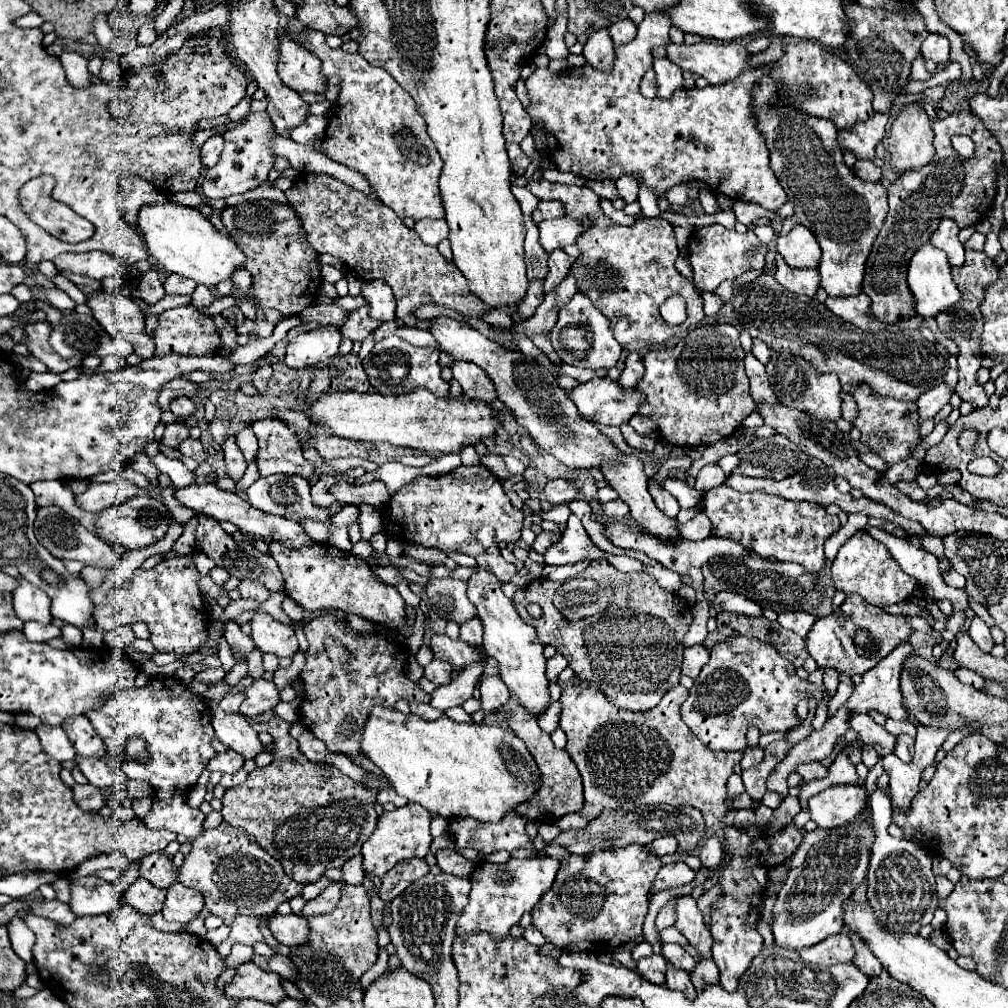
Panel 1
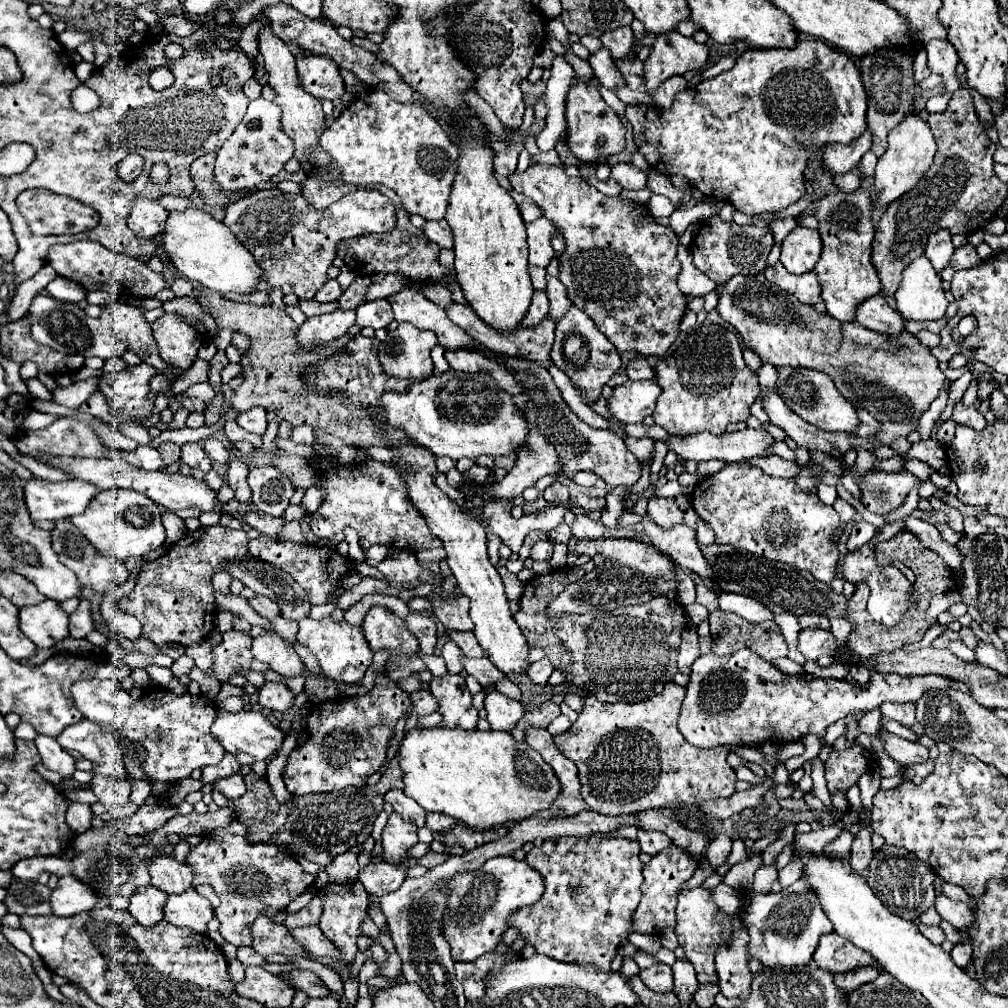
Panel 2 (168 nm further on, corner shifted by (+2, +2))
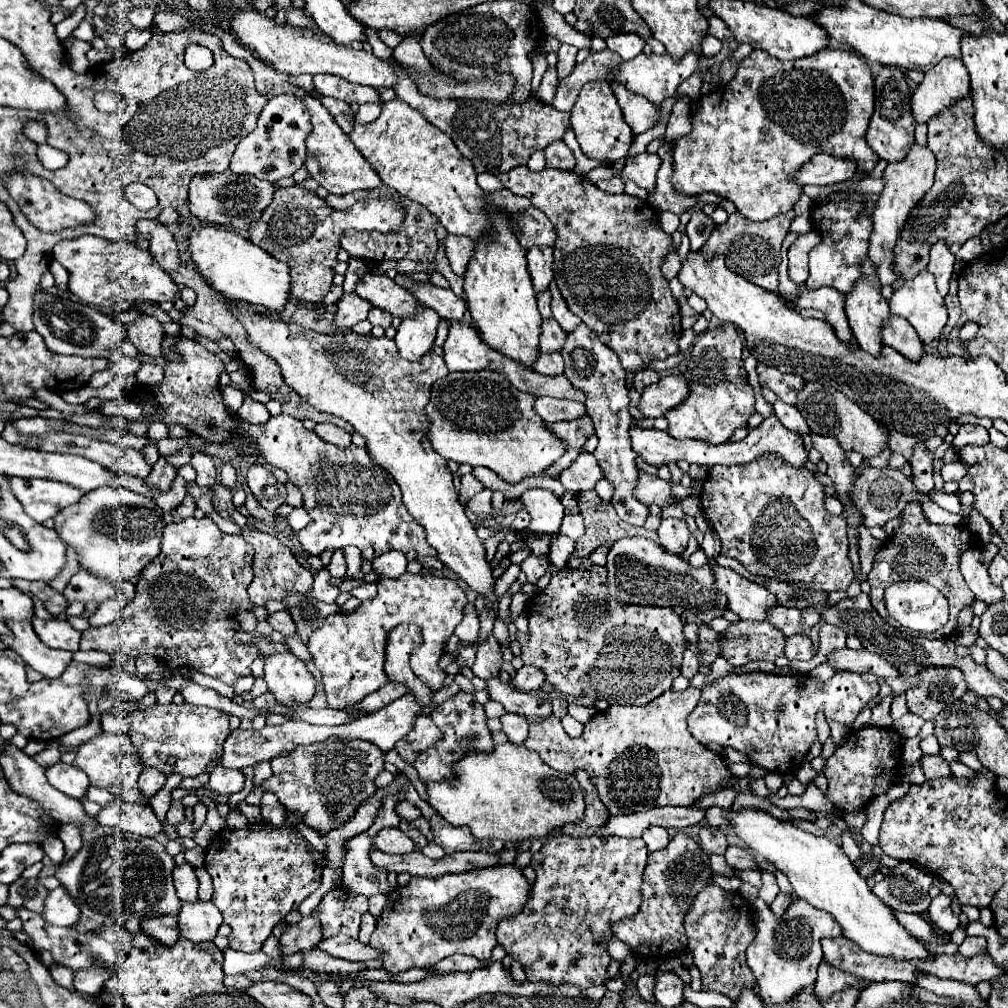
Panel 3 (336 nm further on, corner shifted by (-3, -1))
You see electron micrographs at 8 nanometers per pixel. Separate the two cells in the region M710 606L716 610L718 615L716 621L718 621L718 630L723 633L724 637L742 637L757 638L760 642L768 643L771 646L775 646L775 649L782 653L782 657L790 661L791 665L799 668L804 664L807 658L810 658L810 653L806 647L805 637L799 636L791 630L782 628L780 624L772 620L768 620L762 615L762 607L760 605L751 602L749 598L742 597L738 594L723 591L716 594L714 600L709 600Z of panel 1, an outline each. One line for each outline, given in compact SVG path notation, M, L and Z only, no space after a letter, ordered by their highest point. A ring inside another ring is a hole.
M726 591L716 594L714 600L709 600L709 603L717 613L727 611L745 614L745 616L757 616L763 613L762 607L751 602L749 598Z
M723 611L718 613L716 621L718 621L718 630L725 638L738 637L738 635L757 638L760 642L775 646L775 649L782 653L782 657L796 668L801 667L805 660L810 658L805 637L782 628L777 621L768 620L763 615L745 616L745 614Z

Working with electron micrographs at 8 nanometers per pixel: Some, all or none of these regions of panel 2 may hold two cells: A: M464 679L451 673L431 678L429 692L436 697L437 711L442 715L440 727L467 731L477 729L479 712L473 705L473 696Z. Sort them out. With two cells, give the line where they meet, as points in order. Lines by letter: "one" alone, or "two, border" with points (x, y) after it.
A: one

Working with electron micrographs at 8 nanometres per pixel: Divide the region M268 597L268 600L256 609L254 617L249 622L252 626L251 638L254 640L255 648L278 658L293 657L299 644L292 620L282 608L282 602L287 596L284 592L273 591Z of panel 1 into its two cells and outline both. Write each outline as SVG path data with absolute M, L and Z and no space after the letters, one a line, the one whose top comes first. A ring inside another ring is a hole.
M273 591L268 597L268 600L261 603L258 610L270 614L274 620L278 620L278 622L282 622L282 624L286 624L286 626L293 626L292 620L285 614L282 608L282 602L284 601L284 598L287 597L285 593Z
M258 609L249 623L252 626L251 638L255 648L262 653L269 652L281 658L293 657L297 652L299 644L293 626L286 626Z

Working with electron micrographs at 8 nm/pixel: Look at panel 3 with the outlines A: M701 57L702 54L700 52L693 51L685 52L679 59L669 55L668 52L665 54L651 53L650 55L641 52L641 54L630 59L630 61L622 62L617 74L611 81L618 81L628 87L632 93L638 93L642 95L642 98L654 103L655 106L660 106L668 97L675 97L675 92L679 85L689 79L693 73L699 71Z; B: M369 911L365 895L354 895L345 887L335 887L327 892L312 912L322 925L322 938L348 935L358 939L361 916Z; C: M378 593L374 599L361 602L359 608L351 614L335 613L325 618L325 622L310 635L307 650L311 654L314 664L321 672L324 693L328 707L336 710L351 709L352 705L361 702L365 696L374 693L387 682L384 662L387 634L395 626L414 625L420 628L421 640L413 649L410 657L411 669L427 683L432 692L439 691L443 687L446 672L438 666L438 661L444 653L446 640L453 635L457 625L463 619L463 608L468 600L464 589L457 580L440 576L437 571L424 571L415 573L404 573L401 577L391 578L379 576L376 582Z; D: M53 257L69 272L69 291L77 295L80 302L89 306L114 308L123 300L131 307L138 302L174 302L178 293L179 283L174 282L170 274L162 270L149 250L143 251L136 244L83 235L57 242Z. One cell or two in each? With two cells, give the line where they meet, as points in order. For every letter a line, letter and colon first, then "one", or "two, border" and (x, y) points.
A: one
B: one
C: one
D: one

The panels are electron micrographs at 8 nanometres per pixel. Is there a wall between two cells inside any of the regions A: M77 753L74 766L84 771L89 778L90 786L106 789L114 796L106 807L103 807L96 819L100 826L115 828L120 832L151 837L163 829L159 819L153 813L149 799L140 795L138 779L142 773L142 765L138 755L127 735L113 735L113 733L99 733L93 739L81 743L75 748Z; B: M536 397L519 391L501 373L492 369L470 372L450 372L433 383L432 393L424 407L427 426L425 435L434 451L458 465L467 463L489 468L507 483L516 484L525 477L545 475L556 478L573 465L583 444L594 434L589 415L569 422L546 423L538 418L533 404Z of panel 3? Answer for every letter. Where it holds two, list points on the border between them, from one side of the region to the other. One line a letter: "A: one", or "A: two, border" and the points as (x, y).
A: two, border (114, 798), (131, 801), (147, 802)
B: two, border (546, 425), (564, 443), (565, 447), (561, 456), (541, 473)

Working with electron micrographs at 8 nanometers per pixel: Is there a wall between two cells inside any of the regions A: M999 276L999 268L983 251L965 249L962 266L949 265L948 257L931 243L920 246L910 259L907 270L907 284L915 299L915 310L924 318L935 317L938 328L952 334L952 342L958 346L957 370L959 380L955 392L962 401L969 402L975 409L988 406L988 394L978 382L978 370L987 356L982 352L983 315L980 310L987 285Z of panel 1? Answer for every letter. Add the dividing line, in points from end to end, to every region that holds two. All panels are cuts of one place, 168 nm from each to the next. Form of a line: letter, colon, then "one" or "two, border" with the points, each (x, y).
A: two, border (951, 267), (952, 281), (960, 297), (956, 303), (934, 316)

